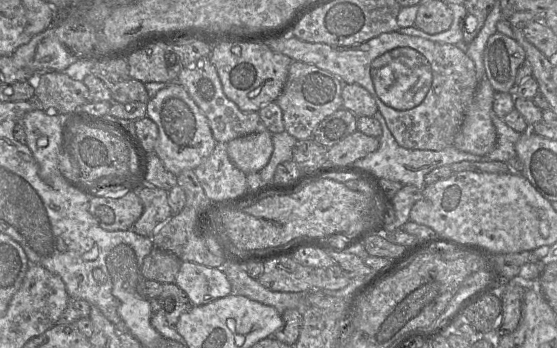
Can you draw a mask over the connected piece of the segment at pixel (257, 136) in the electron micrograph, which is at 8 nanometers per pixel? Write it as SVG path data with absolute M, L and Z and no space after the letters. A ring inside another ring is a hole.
M270 131L251 133L227 143L230 160L245 174L260 172L269 162L273 152Z

